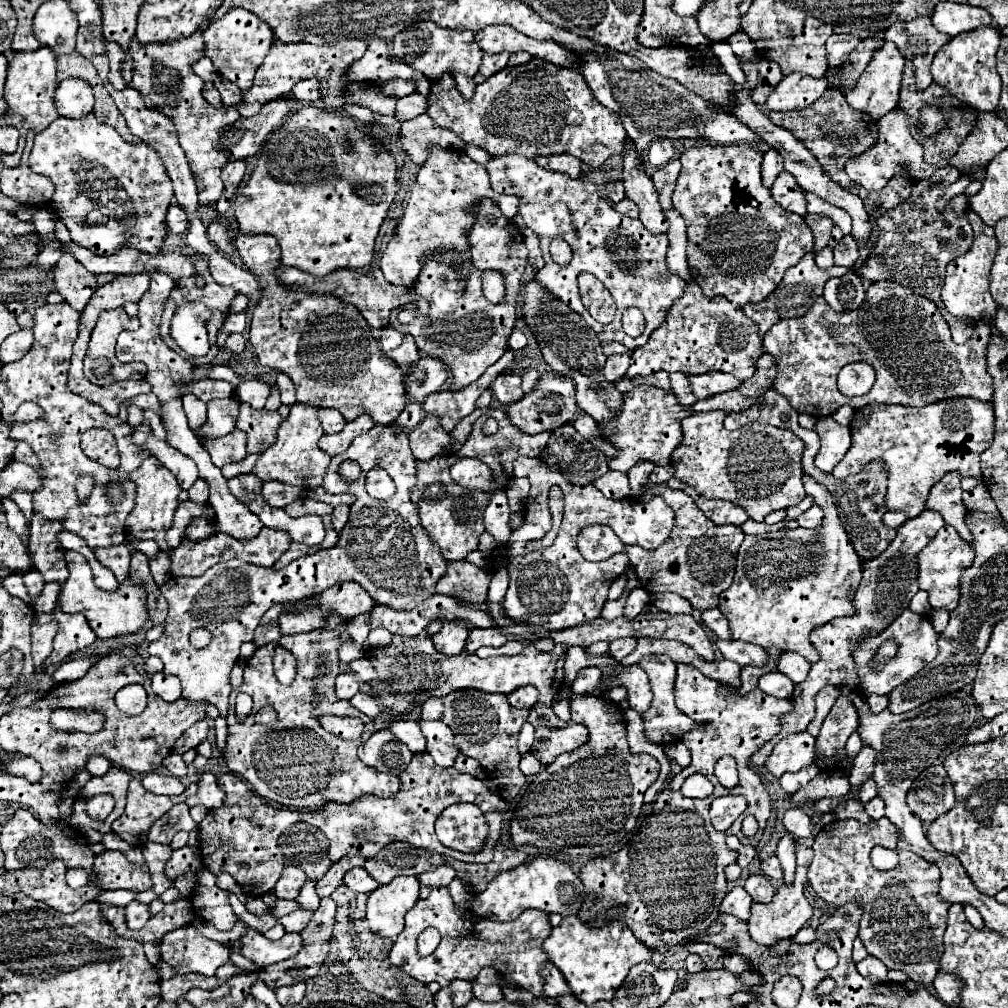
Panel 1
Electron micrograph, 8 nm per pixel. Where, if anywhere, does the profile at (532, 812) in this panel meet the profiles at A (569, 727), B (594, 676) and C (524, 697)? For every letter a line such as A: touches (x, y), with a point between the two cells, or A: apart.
A: touches (577, 747)
B: touches (582, 694)
C: apart

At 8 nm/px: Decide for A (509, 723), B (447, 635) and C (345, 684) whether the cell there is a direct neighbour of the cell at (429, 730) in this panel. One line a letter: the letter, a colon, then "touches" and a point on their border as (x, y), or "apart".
A: touches (447, 726)
B: apart
C: apart

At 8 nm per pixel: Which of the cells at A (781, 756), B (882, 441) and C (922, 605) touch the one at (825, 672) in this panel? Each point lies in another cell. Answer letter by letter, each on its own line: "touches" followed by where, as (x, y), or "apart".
A: touches (779, 741)
B: touches (918, 514)
C: touches (911, 598)

